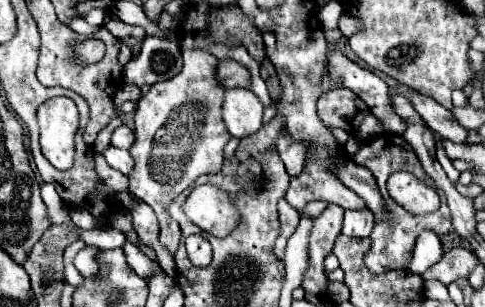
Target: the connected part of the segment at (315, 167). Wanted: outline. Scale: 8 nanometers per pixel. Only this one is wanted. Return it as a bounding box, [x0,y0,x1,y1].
[285,159,367,211]

